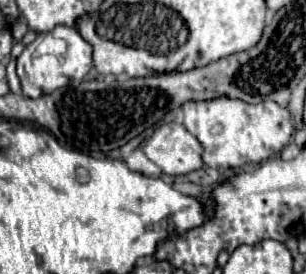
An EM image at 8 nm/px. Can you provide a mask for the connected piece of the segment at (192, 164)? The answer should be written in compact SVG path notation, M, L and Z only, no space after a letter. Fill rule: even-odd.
M179 123L157 127L141 149L167 175L187 175L203 167L203 145Z

